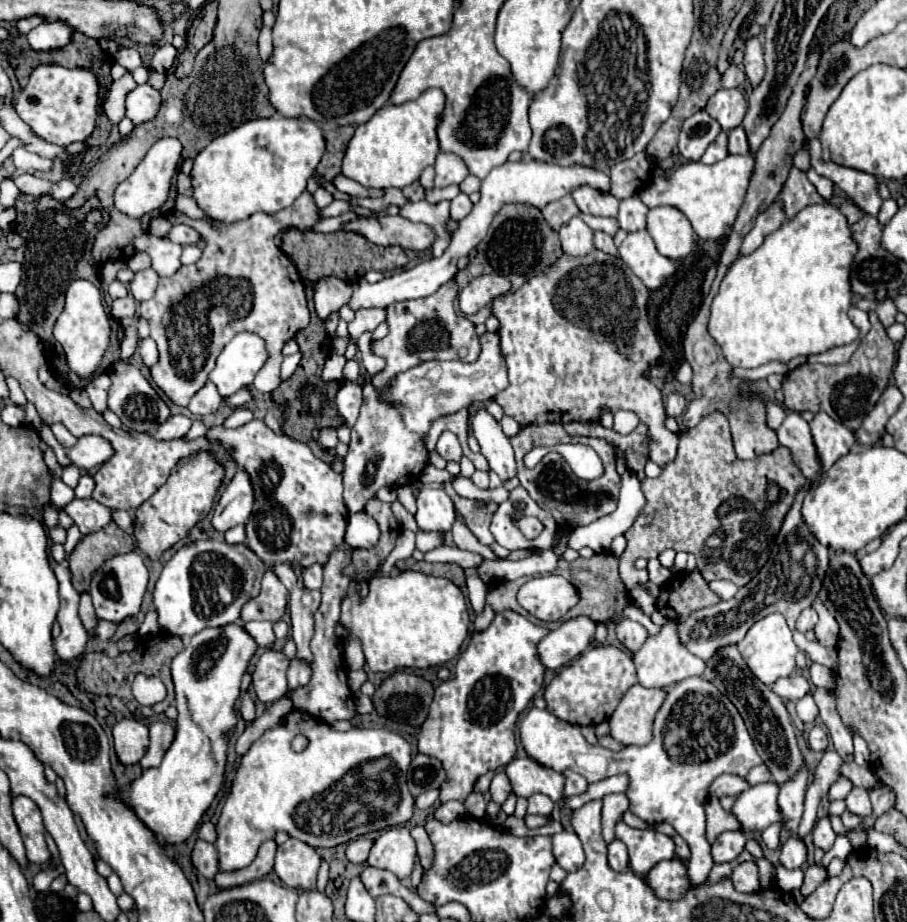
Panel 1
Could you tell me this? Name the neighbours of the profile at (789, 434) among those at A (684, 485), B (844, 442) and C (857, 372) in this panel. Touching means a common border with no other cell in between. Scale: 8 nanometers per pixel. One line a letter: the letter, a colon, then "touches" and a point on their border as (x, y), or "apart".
A: touches (794, 462)
B: touches (815, 447)
C: touches (793, 411)

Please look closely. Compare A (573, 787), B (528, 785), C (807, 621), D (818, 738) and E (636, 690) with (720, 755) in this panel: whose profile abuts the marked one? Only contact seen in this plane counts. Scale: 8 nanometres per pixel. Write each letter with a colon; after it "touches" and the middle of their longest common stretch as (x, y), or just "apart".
A: touches (578, 774)
B: touches (542, 764)
C: apart
D: apart
E: touches (652, 725)

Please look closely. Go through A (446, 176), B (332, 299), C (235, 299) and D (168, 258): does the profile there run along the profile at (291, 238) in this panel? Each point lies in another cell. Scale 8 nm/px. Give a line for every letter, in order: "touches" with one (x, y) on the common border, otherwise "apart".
A: apart
B: touches (335, 277)
C: touches (292, 263)
D: apart

